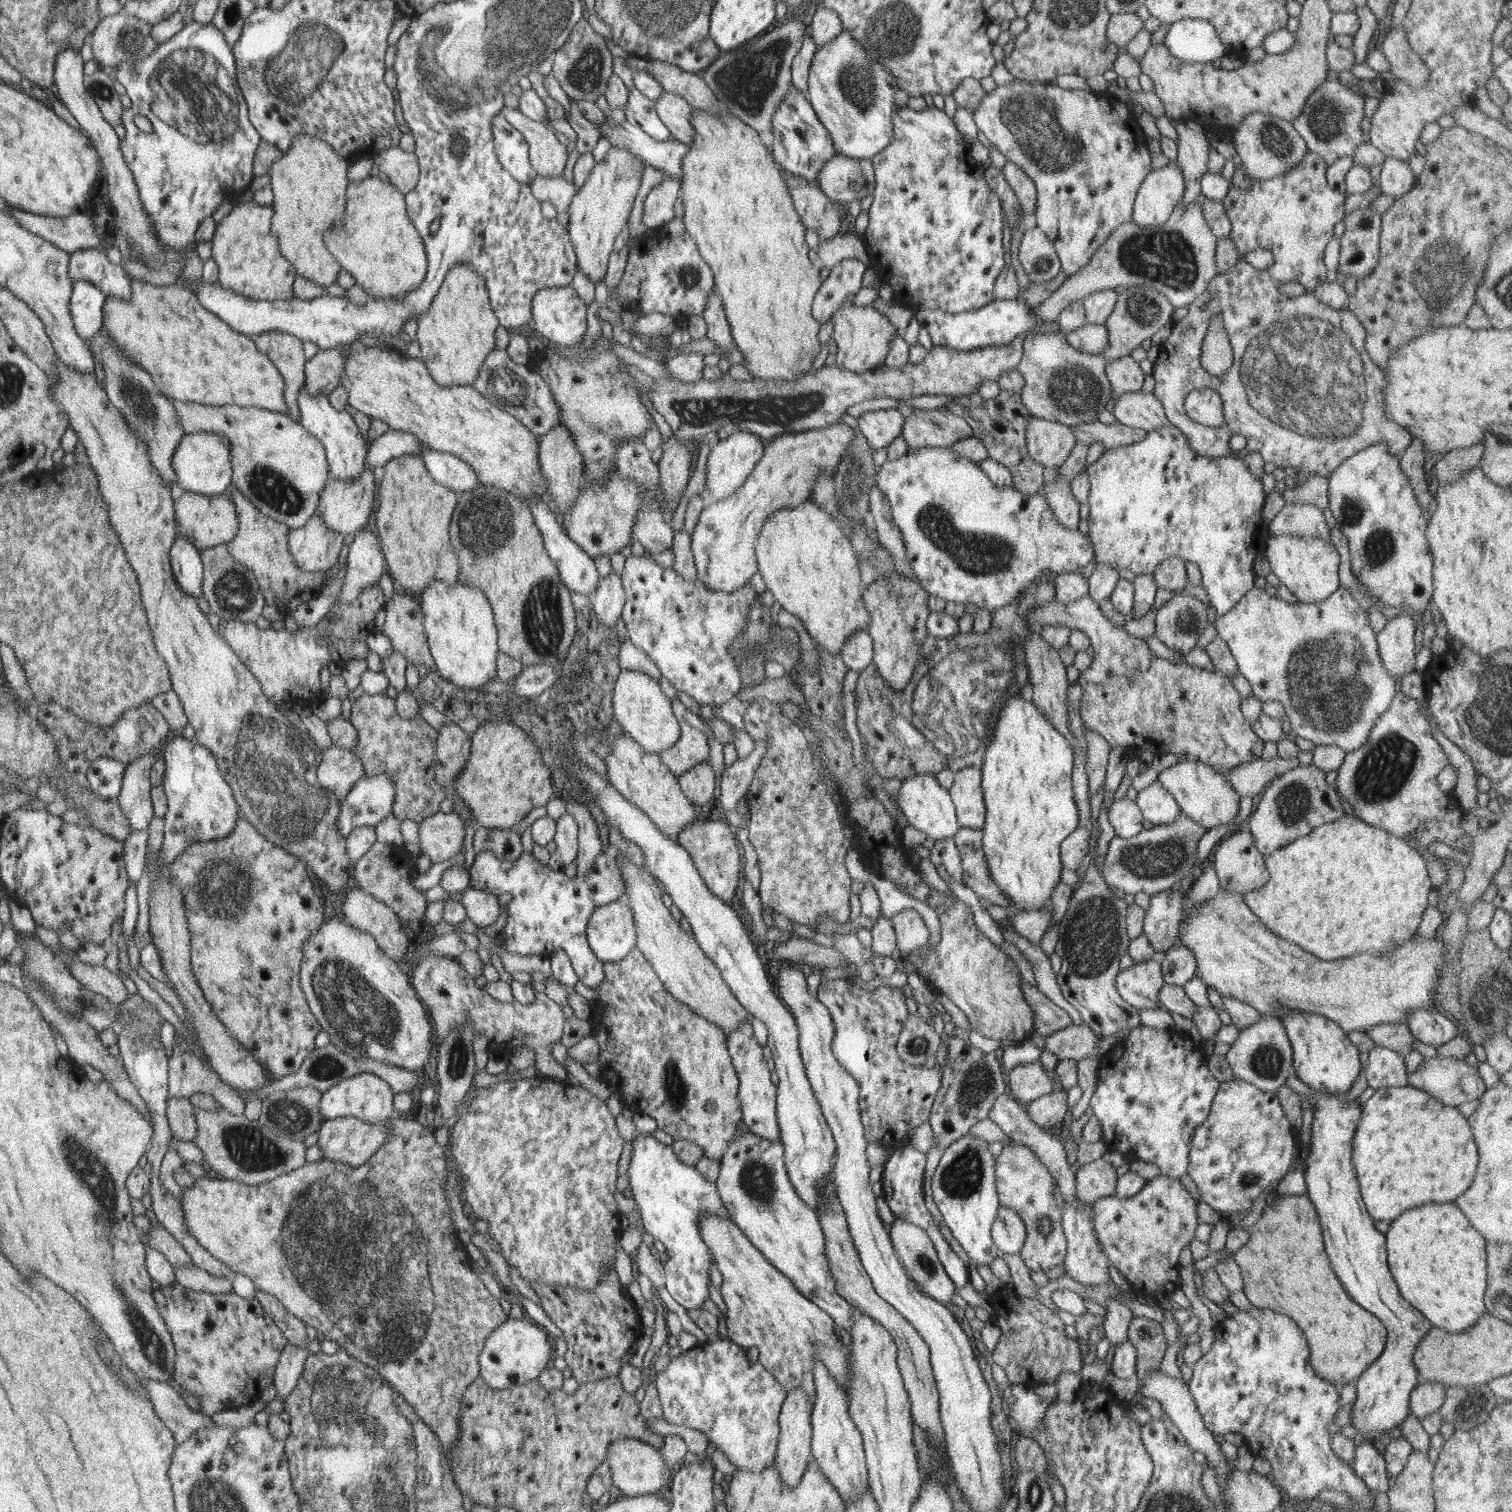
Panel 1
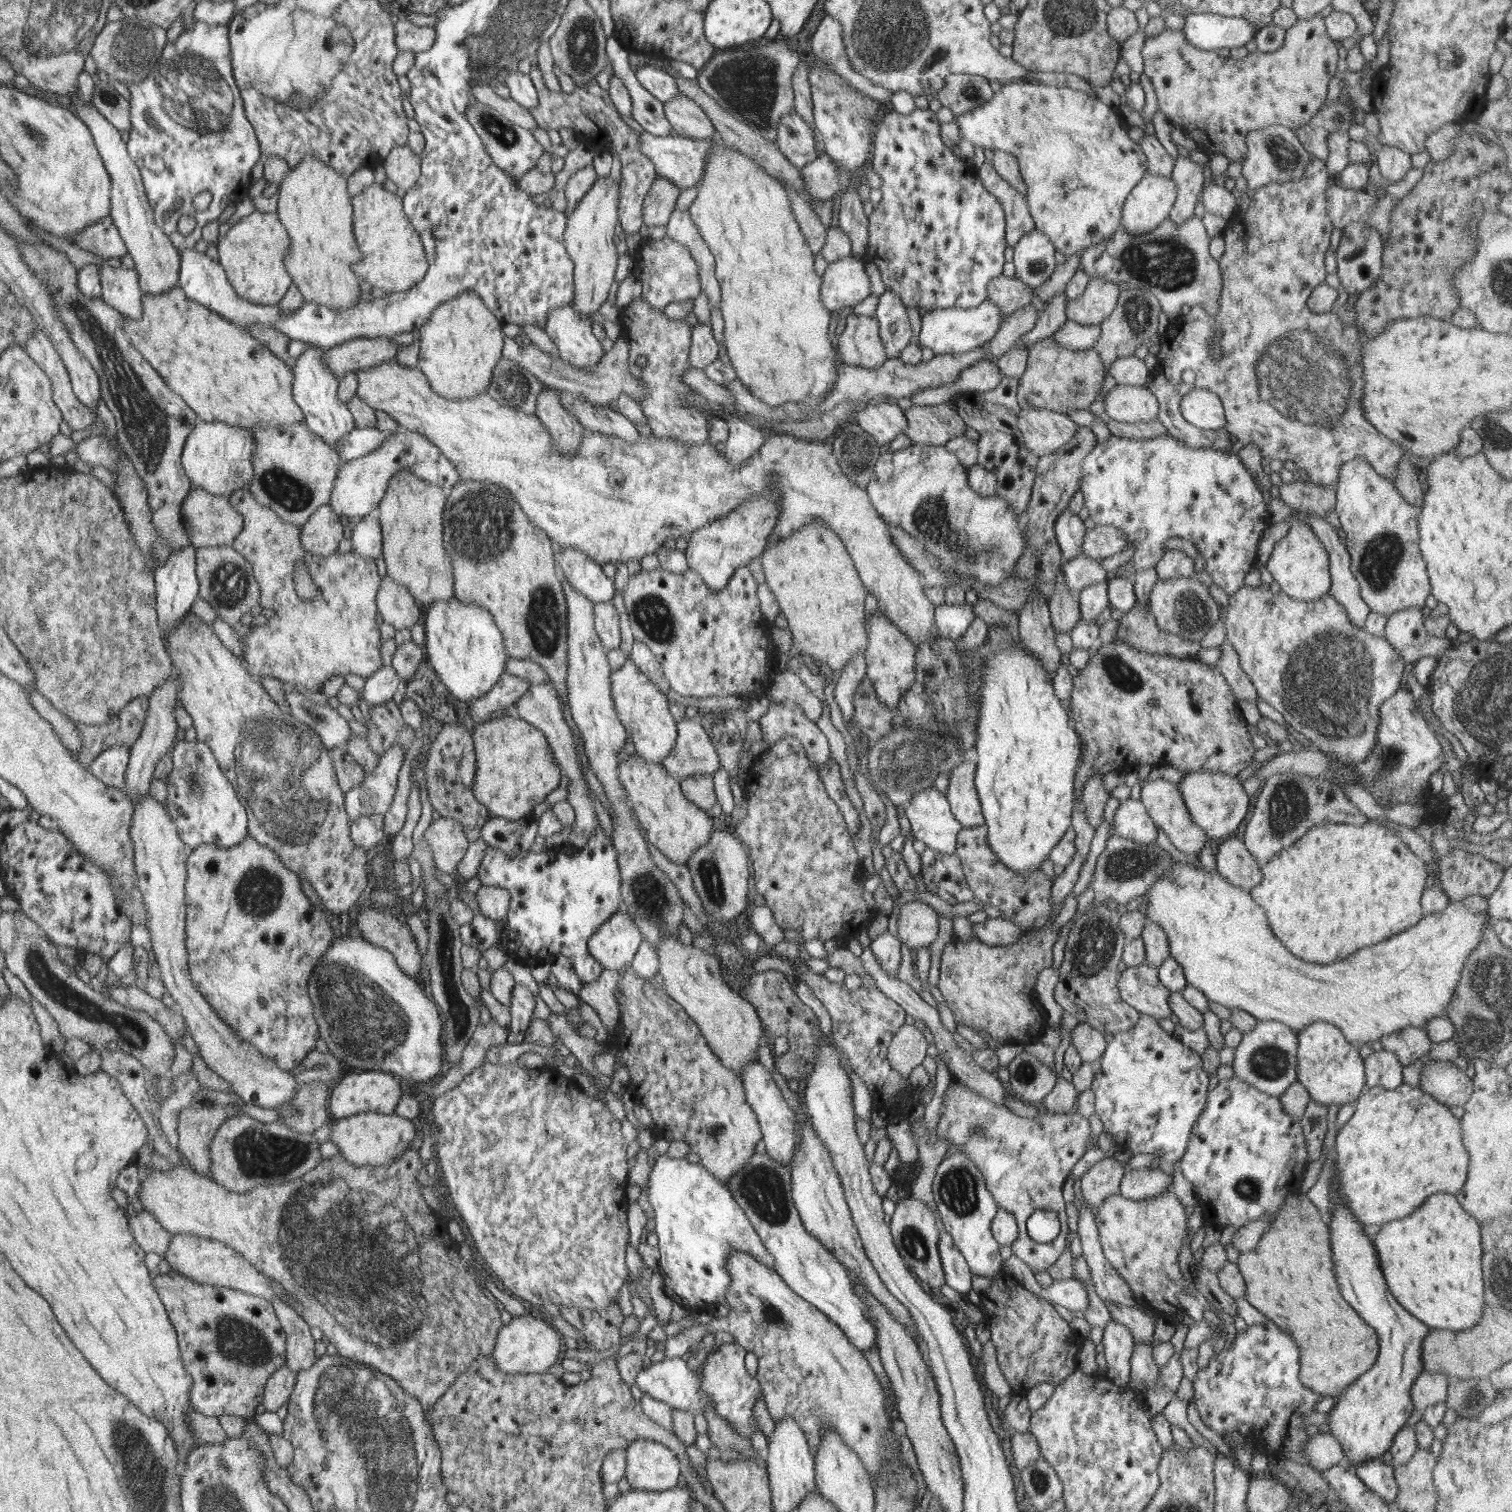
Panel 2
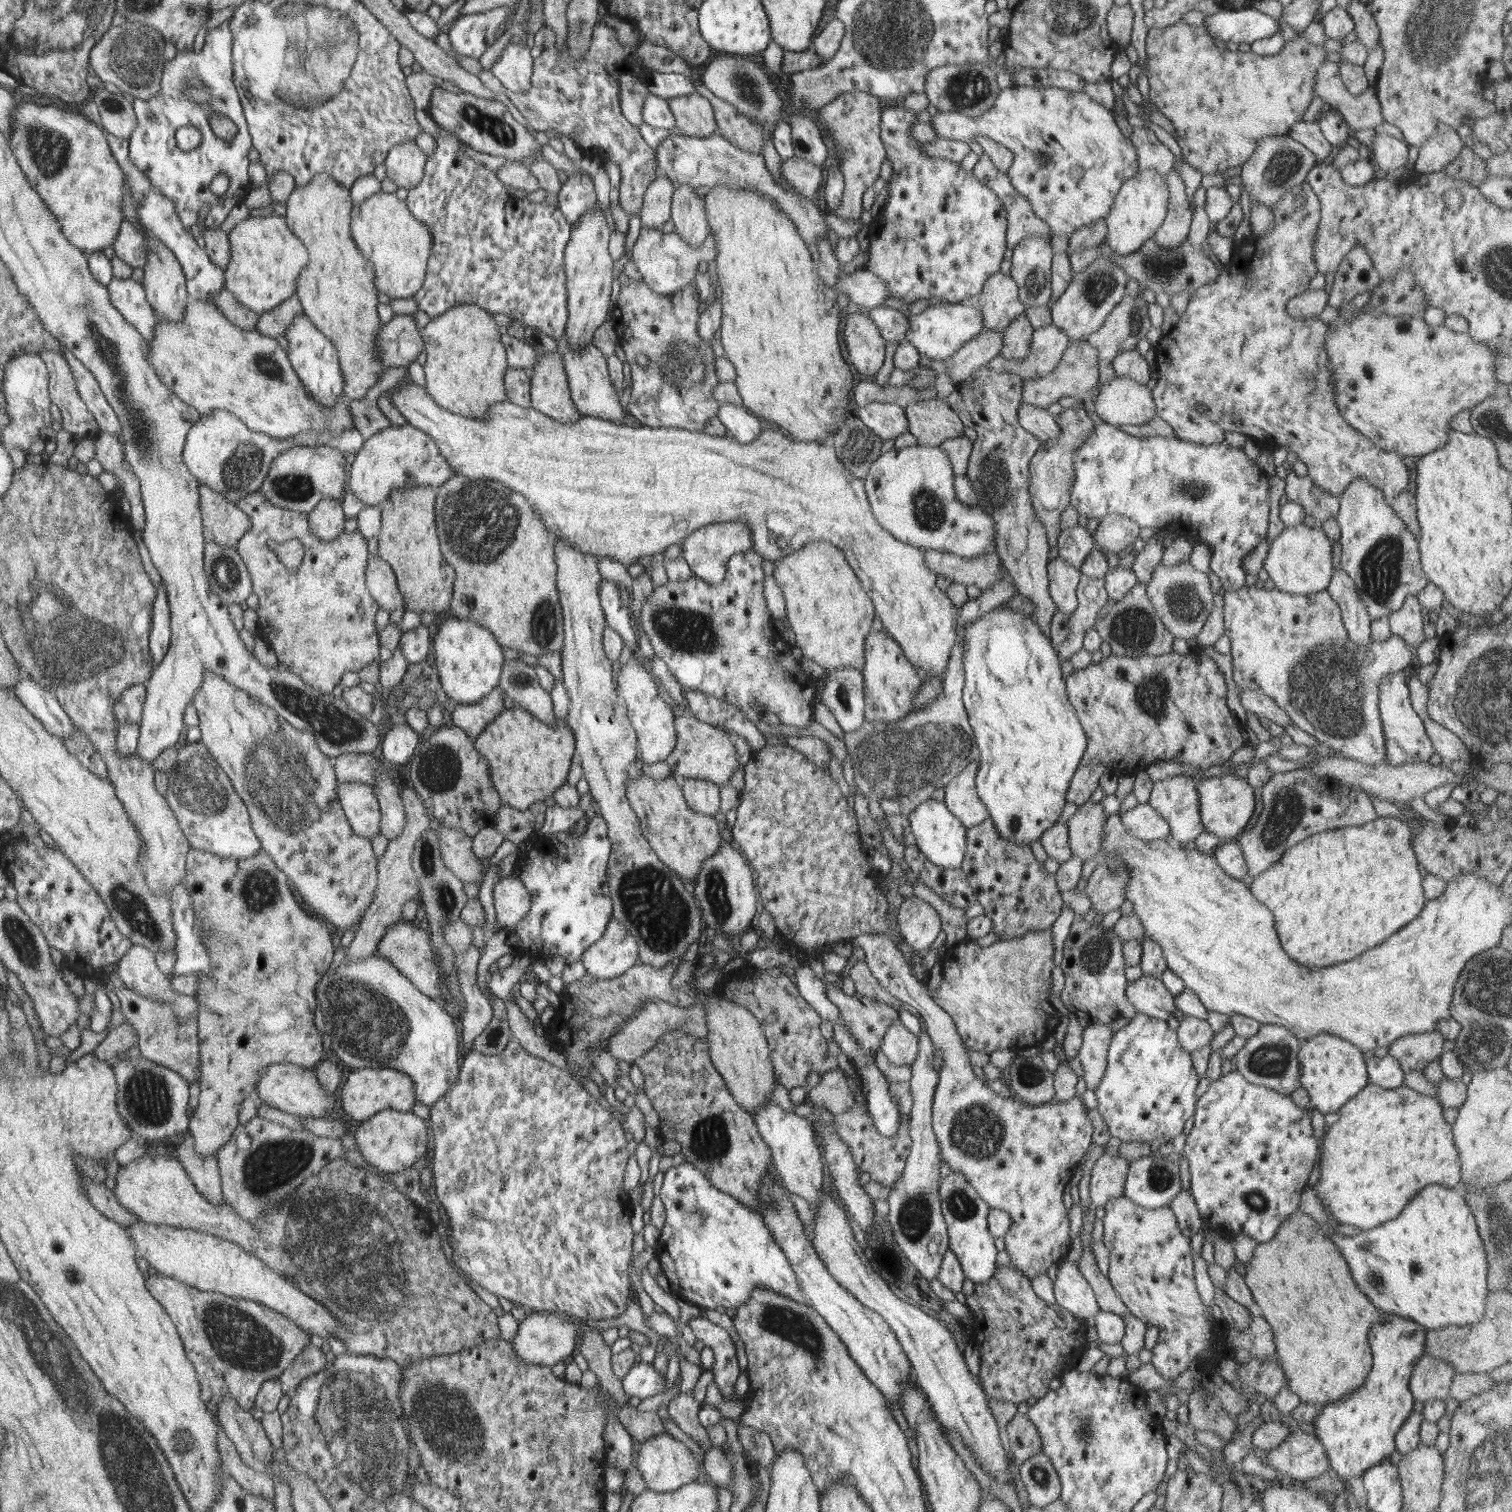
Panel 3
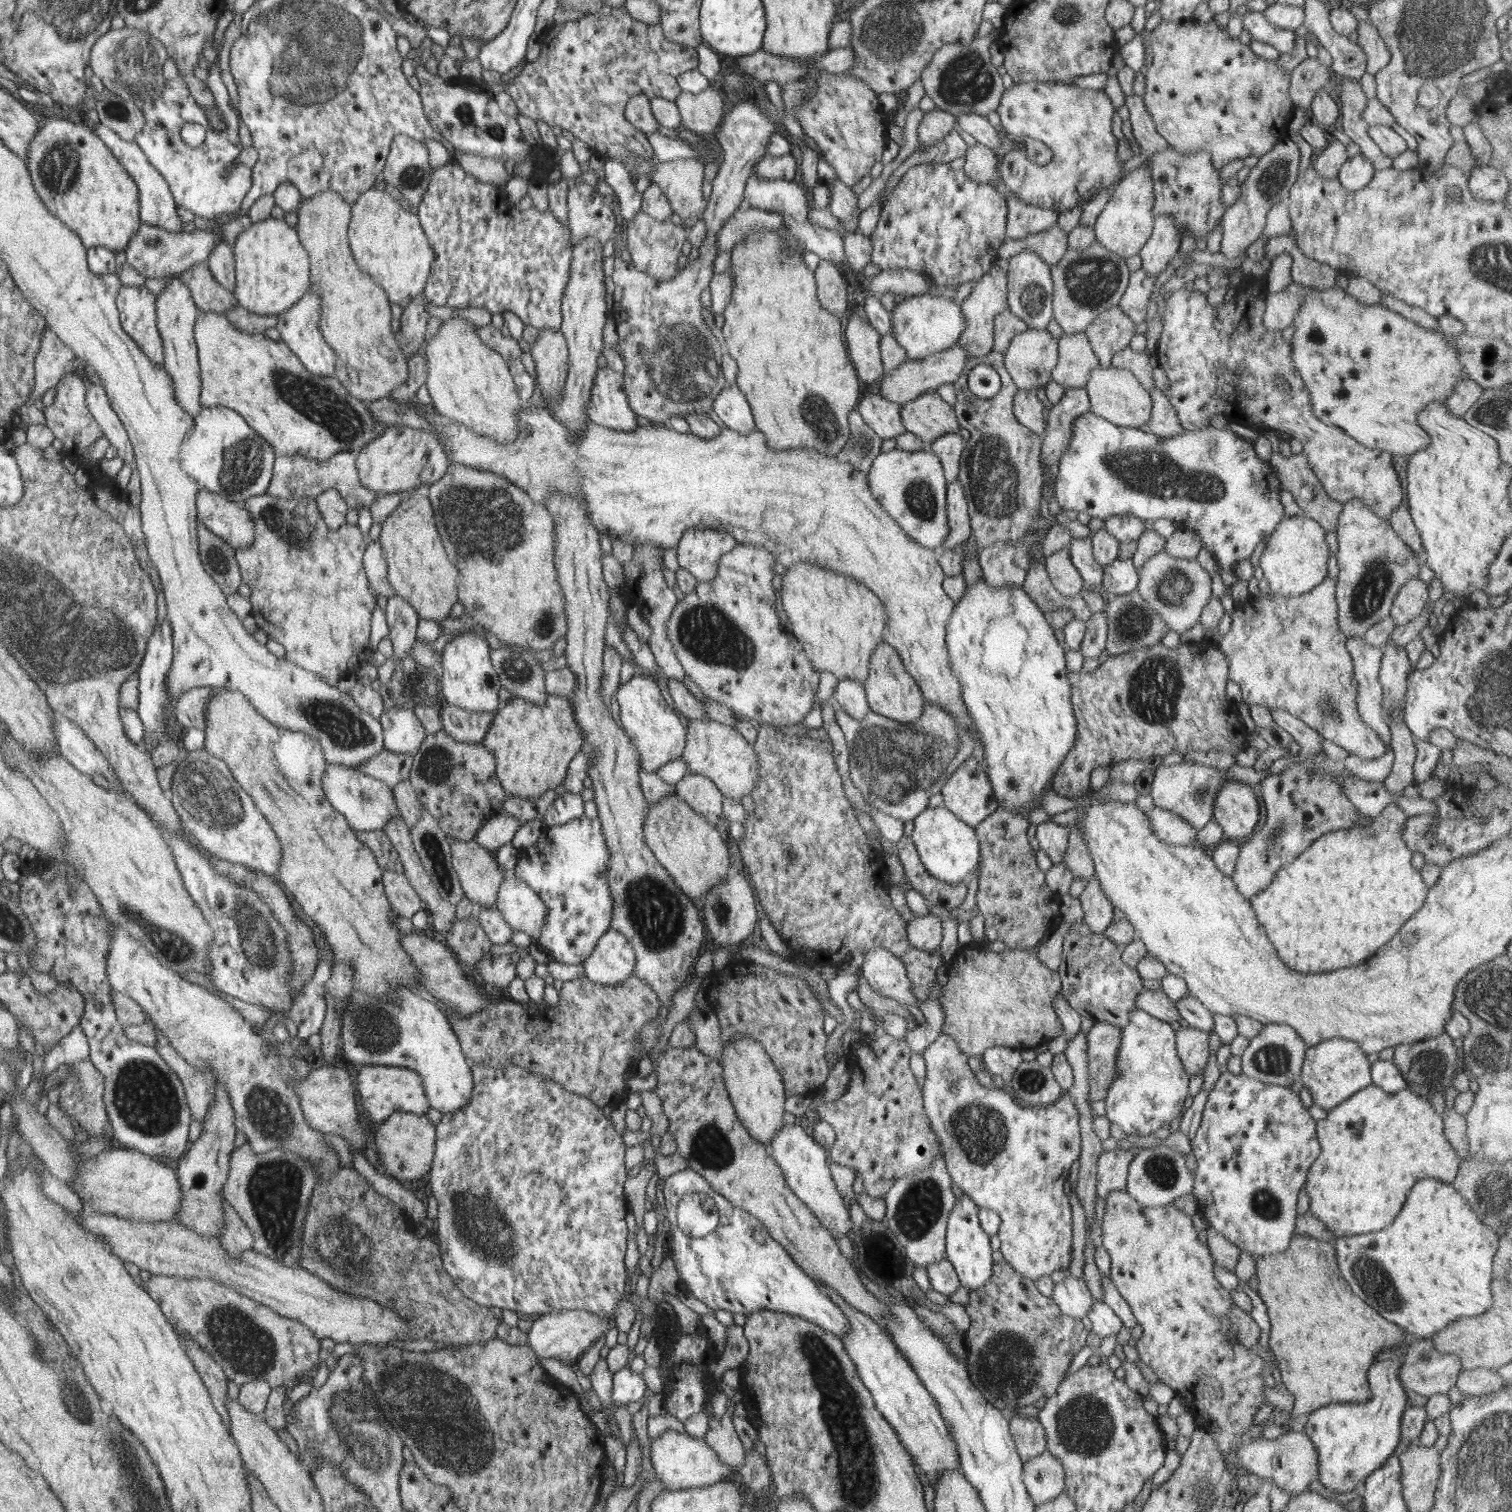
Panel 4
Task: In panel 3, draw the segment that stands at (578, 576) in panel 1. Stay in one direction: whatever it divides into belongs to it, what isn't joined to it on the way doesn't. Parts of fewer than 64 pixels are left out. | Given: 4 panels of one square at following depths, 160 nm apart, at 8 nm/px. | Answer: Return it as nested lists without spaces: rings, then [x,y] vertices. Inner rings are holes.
[[[610,581],[598,584],[597,592],[599,592],[600,605],[604,611],[604,622],[617,631],[624,642],[623,646],[627,645],[632,652],[635,652],[637,638],[632,617],[629,614],[629,608],[619,599],[617,589],[618,587]]]

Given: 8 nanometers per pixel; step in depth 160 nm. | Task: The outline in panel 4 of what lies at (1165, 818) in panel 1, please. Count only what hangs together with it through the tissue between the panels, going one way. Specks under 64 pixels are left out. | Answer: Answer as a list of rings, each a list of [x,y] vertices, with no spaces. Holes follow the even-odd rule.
[[[1190,761],[1172,766],[1160,765],[1154,772],[1149,794],[1155,807],[1176,814],[1198,831],[1212,818],[1212,804],[1216,792],[1227,782],[1233,781],[1225,776],[1226,773],[1212,766],[1201,766]]]

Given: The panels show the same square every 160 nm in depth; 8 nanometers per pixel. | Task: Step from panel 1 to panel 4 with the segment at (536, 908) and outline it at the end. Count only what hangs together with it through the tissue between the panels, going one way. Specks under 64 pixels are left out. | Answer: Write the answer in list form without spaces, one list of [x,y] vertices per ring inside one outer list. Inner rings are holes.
[[[583,814],[565,824],[548,827],[548,830],[538,837],[539,840],[531,848],[519,851],[519,860],[515,863],[511,874],[525,881],[544,901],[544,907],[547,909],[544,925],[533,942],[541,945],[555,962],[581,965],[592,954],[600,936],[608,930],[612,920],[613,901],[604,875],[608,867],[609,850],[605,845],[600,820],[598,817],[585,817]]]

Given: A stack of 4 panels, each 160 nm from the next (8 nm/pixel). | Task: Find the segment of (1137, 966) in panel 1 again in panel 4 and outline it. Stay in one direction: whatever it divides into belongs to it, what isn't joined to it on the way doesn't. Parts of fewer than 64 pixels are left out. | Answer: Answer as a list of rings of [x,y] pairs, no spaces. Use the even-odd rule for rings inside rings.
[[[1158,985],[1153,989],[1139,991],[1134,998],[1134,1005],[1136,1009],[1150,1014],[1157,1020],[1166,1023],[1182,1022],[1174,1003],[1165,996],[1165,993],[1159,989]]]

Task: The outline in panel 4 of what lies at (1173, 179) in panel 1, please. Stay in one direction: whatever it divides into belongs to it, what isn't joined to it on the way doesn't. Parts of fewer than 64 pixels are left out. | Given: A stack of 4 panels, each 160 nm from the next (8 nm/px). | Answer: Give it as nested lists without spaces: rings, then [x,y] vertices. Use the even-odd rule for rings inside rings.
[[[1143,164],[1126,174],[1111,192],[1093,225],[1095,241],[1124,260],[1137,255],[1151,235],[1155,217],[1152,215],[1153,201],[1150,170]]]

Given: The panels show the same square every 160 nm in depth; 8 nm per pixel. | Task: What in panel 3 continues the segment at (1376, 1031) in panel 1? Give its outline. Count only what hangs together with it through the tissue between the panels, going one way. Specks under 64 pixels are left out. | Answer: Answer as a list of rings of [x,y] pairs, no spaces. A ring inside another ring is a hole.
[[[1429,1030],[1422,1033],[1409,1033],[1396,1038],[1388,1046],[1391,1055],[1404,1073],[1421,1071],[1432,1060],[1439,1061],[1444,1038],[1439,1032]]]

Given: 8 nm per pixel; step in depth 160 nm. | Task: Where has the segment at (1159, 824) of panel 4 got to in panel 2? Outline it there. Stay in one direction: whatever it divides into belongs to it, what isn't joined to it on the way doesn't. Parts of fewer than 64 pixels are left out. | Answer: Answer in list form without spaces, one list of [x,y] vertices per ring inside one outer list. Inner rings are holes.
[[[1129,798],[1120,802],[1112,824],[1115,835],[1137,844],[1153,844],[1157,838],[1157,828],[1139,799]]]

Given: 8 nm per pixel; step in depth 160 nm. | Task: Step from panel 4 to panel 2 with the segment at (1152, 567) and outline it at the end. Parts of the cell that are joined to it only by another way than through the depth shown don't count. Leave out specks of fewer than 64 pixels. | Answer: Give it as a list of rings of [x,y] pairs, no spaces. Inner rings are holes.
[[[1194,575],[1173,579],[1157,577],[1147,603],[1159,629],[1165,633],[1178,635],[1186,641],[1199,641],[1208,628],[1218,621],[1220,612],[1220,609],[1217,609],[1219,604],[1215,603],[1207,593],[1207,586],[1201,585]]]

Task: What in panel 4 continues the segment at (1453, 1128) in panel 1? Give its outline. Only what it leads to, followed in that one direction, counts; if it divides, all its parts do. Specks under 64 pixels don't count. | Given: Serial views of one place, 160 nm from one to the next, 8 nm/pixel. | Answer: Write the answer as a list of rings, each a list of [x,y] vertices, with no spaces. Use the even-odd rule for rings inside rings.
[[[1371,1083],[1326,1111],[1326,1117],[1316,1122],[1320,1151],[1308,1168],[1302,1188],[1309,1200],[1309,1213],[1323,1223],[1333,1238],[1351,1235],[1357,1238],[1391,1224],[1409,1188],[1421,1178],[1453,1182],[1460,1158],[1443,1134],[1440,1114],[1433,1110],[1425,1097],[1408,1088],[1391,1094]]]

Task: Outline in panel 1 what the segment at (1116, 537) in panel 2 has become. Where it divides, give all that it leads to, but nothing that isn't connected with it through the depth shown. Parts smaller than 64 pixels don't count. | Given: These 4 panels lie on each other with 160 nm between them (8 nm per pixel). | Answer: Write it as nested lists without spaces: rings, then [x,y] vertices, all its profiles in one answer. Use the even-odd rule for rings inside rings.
[[[925,447],[919,449],[907,449],[907,452],[901,457],[884,461],[879,468],[876,468],[875,486],[884,494],[889,510],[891,520],[901,533],[902,543],[905,549],[906,562],[913,571],[916,582],[922,586],[922,589],[928,594],[933,594],[937,598],[951,602],[960,602],[964,604],[975,604],[977,610],[985,609],[992,611],[995,608],[1007,606],[1018,599],[1018,596],[1034,582],[1038,580],[1044,572],[1052,572],[1058,575],[1064,572],[1075,572],[1081,569],[1085,564],[1089,564],[1089,560],[1094,558],[1094,550],[1087,535],[1082,534],[1077,529],[1065,528],[1049,509],[1048,503],[1044,500],[1044,496],[1039,492],[1034,495],[1026,495],[1011,487],[996,487],[988,478],[987,475],[979,468],[978,463],[957,455],[950,447]]]

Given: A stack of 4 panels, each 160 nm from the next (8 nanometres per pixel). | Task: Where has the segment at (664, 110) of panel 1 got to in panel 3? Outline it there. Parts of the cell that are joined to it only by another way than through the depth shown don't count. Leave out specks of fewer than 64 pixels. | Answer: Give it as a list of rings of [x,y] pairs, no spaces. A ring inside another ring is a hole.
[[[691,93],[667,100],[674,118],[675,132],[689,137],[706,137],[715,132],[715,121],[709,101],[700,94]]]

